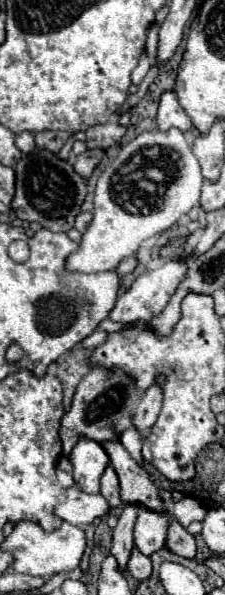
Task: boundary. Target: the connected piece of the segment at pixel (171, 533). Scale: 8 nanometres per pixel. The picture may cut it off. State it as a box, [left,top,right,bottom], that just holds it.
[165,520,197,558]

